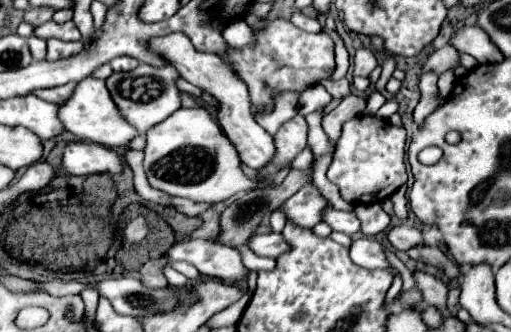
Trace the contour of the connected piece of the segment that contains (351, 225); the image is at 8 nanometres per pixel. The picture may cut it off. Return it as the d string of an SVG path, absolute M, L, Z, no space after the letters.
M327 206L323 212L323 222L327 222L337 232L345 232L351 236L361 228L361 222L353 212L339 212L333 206Z

